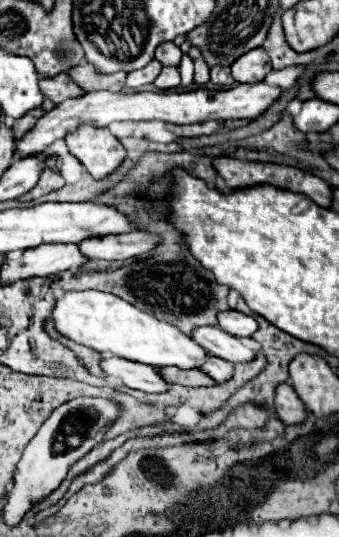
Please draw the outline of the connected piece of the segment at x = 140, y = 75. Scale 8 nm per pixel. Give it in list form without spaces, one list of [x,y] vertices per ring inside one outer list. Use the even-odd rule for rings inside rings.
[[[153,58],[153,62],[149,62],[149,66],[127,74],[127,82],[125,82],[125,84],[127,84],[129,88],[139,88],[139,86],[145,86],[145,84],[151,84],[151,82],[155,82],[155,78],[159,76],[161,68],[163,68],[163,66]]]

